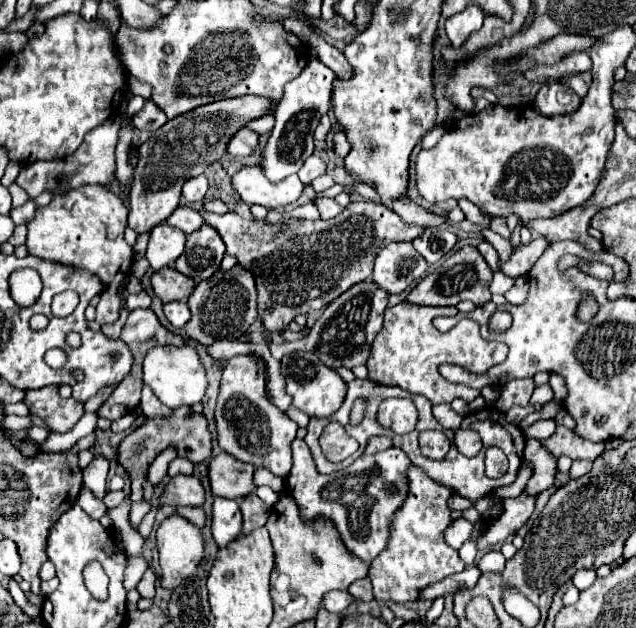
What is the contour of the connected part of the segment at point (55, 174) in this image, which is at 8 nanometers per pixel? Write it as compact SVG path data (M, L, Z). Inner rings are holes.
M113 114L111 120L101 124L99 128L91 130L83 144L77 148L75 154L61 158L61 160L51 160L51 162L33 162L21 168L17 176L17 184L31 196L37 198L43 192L53 192L53 194L65 194L73 188L87 186L87 184L99 184L99 186L109 186L115 182L115 144L117 144L117 132L121 126L121 116Z

